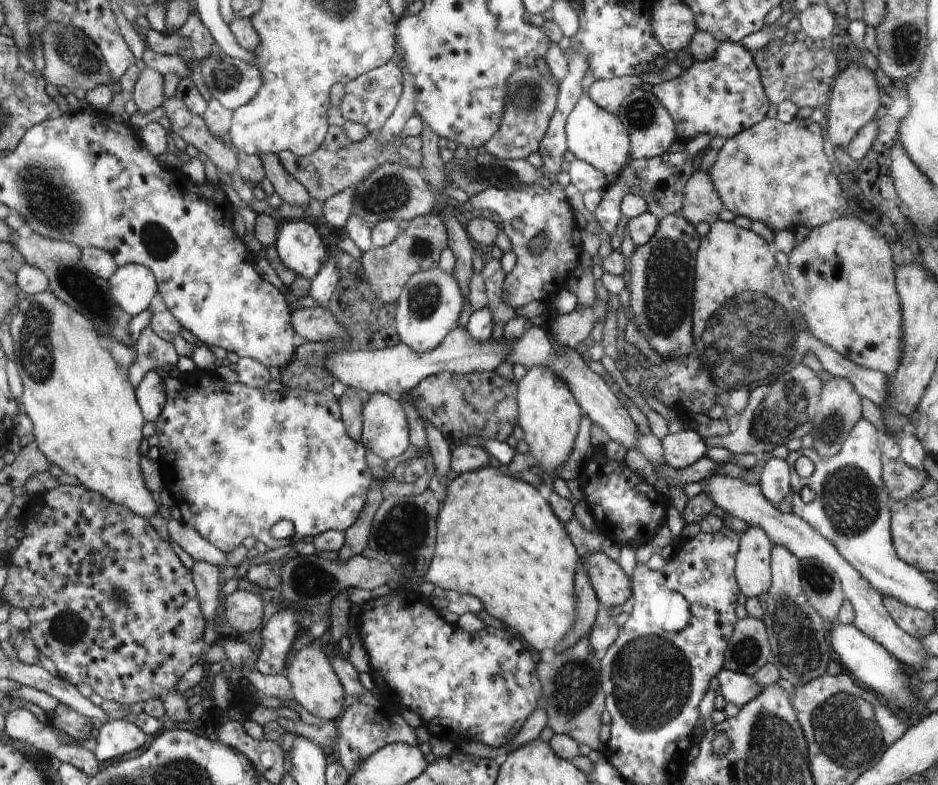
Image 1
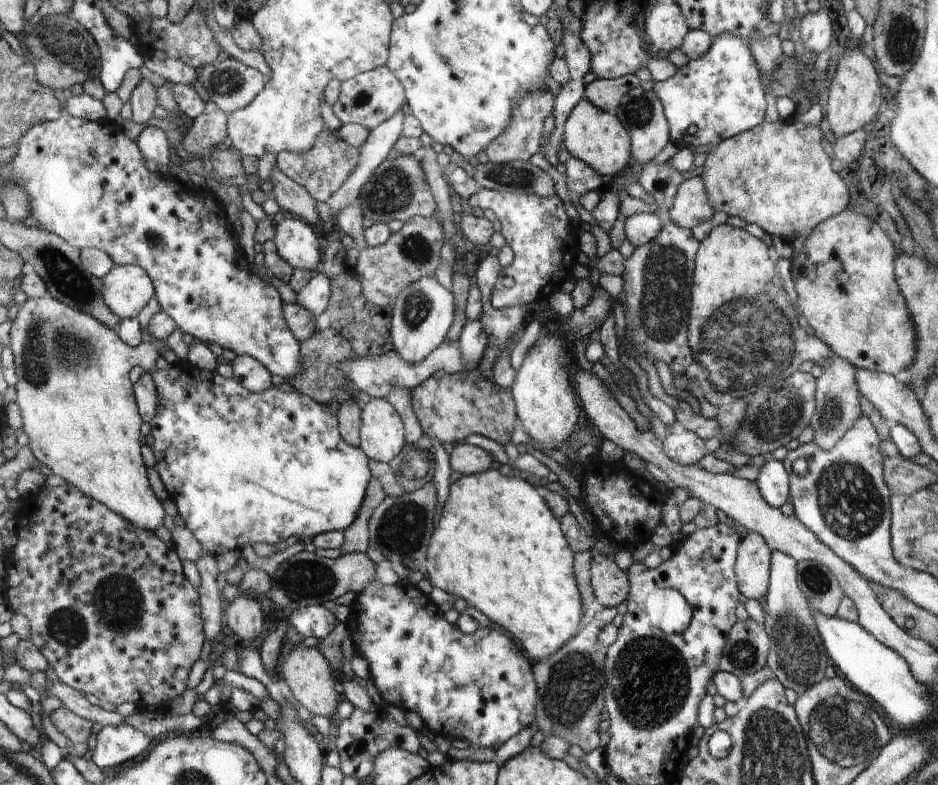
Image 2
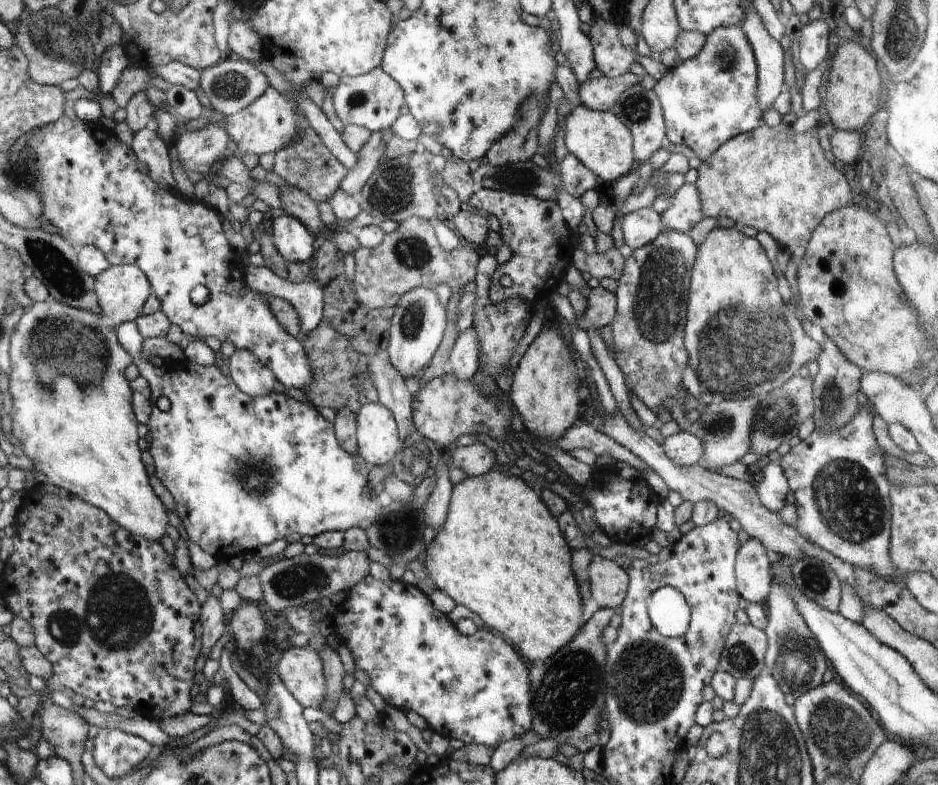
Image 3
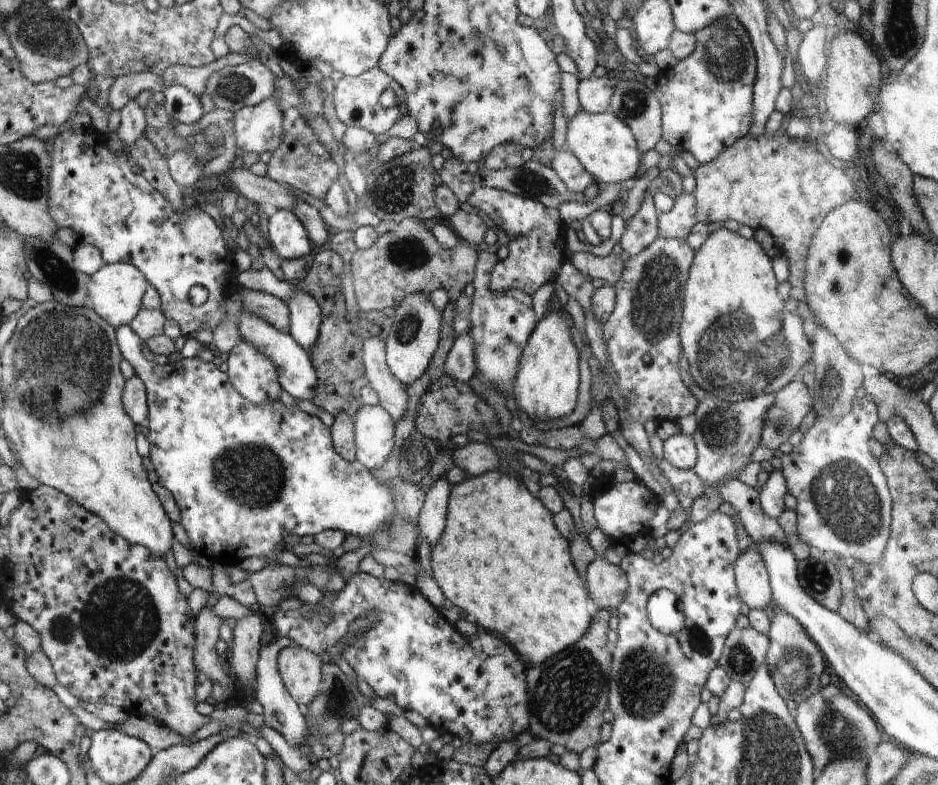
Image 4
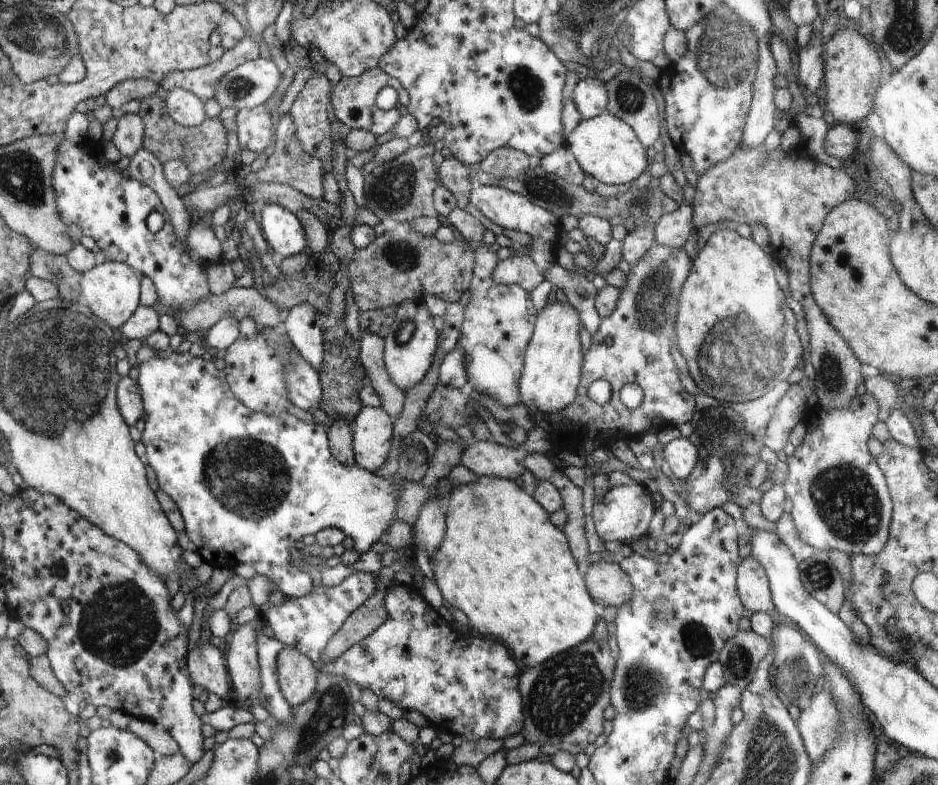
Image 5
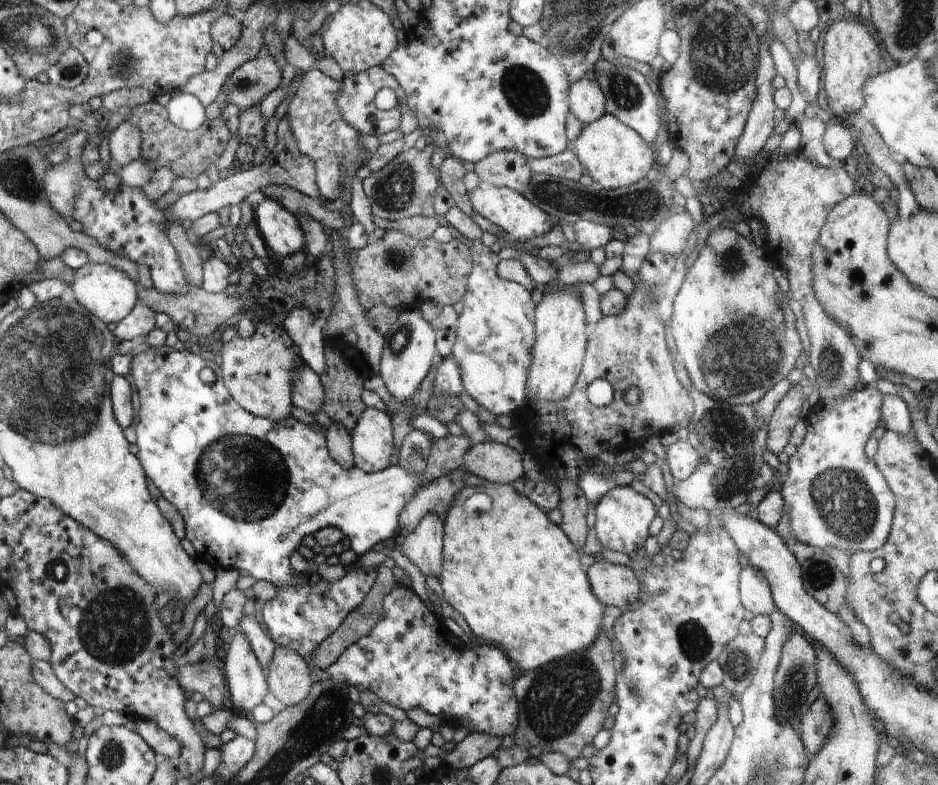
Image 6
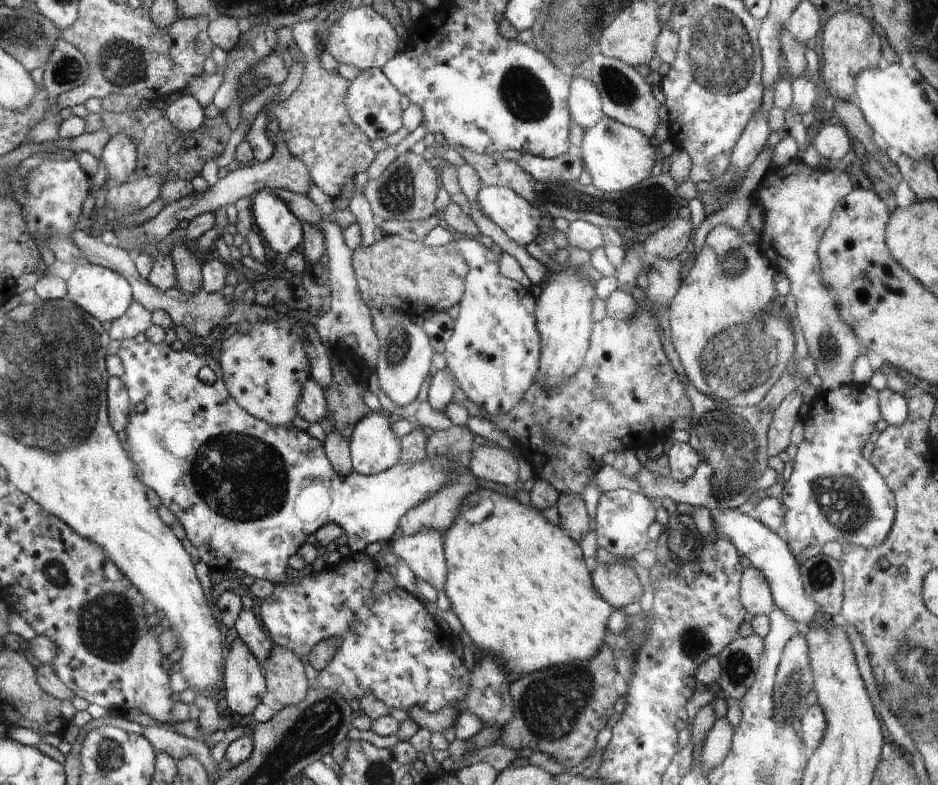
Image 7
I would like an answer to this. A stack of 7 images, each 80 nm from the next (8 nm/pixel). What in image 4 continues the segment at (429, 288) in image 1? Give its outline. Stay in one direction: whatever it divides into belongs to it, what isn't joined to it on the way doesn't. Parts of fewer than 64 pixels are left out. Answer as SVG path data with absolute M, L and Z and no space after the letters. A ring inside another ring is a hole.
M423 292L409 294L394 309L394 324L390 327L389 335L384 342L385 359L392 374L402 384L409 386L426 372L426 368L438 348L442 314L438 312L429 295Z

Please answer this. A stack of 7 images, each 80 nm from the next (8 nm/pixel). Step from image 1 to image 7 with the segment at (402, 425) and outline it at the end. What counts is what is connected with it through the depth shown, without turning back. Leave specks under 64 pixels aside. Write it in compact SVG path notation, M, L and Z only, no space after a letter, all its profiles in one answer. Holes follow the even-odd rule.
M368 411L354 426L348 438L351 465L354 471L371 475L389 469L401 458L401 445L390 429L388 419L376 411Z

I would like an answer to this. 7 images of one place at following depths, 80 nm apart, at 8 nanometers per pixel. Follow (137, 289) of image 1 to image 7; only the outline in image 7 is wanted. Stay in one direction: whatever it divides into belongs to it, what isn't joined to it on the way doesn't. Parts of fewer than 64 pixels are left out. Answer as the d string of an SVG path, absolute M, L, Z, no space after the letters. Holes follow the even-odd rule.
M82 260L67 280L67 294L73 303L77 303L94 318L109 324L126 314L132 306L133 290L130 290L130 285L118 271Z

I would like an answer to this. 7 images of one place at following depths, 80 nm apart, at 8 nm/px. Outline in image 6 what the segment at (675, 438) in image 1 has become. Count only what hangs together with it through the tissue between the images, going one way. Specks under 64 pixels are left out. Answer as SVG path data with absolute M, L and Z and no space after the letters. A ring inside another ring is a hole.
M679 439L667 447L666 453L665 460L676 482L686 480L700 465L703 457L688 440L684 439Z

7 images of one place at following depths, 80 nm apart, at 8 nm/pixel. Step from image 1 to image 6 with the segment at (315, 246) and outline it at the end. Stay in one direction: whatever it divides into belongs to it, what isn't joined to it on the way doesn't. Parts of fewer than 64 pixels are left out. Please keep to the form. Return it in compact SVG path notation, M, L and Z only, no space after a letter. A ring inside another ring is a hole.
M264 198L254 210L257 225L266 246L280 256L290 256L302 251L305 234L300 230L300 220L274 199Z

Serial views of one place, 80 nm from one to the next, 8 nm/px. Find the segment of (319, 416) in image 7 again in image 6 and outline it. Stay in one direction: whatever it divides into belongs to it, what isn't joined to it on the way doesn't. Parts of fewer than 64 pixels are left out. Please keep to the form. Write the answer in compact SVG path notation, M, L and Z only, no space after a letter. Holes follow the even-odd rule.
M306 364L297 370L293 406L314 416L324 408L325 391L320 377Z

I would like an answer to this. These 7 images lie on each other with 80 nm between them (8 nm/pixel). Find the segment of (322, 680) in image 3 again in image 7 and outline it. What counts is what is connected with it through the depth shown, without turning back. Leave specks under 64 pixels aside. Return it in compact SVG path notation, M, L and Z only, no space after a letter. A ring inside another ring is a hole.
M273 643L270 656L263 663L270 692L284 707L304 701L310 689L304 662L294 651Z

